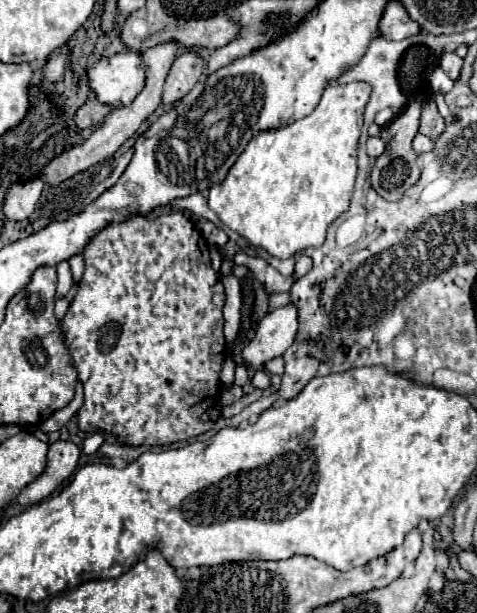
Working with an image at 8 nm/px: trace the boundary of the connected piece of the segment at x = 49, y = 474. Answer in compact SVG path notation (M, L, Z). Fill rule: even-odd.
M71 441L51 443L45 471L33 483L29 483L25 491L21 491L17 501L21 505L33 505L49 497L57 487L61 487L71 477L71 473L79 463L79 455L81 455L81 449Z

